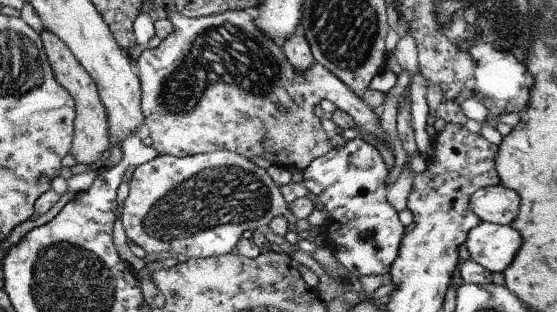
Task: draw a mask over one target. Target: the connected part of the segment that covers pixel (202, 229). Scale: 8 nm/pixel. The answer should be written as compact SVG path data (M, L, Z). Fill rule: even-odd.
M217 149L214 152L195 154L192 156L185 156L184 158L178 158L171 154L159 154L150 162L138 165L133 171L129 184L129 194L124 200L124 203L125 206L123 207L123 214L121 214L121 221L126 233L126 239L140 245L147 254L169 251L169 253L176 253L177 256L185 255L187 259L222 256L226 253L235 252L235 247L242 238L241 235L243 235L243 231L247 231L248 229L249 231L254 232L256 230L266 230L269 221L271 221L273 217L285 215L287 209L289 210L289 204L285 202L285 199L279 190L279 186L271 179L271 176L265 168L258 167L253 160L247 159L247 157L239 155L238 153Z

